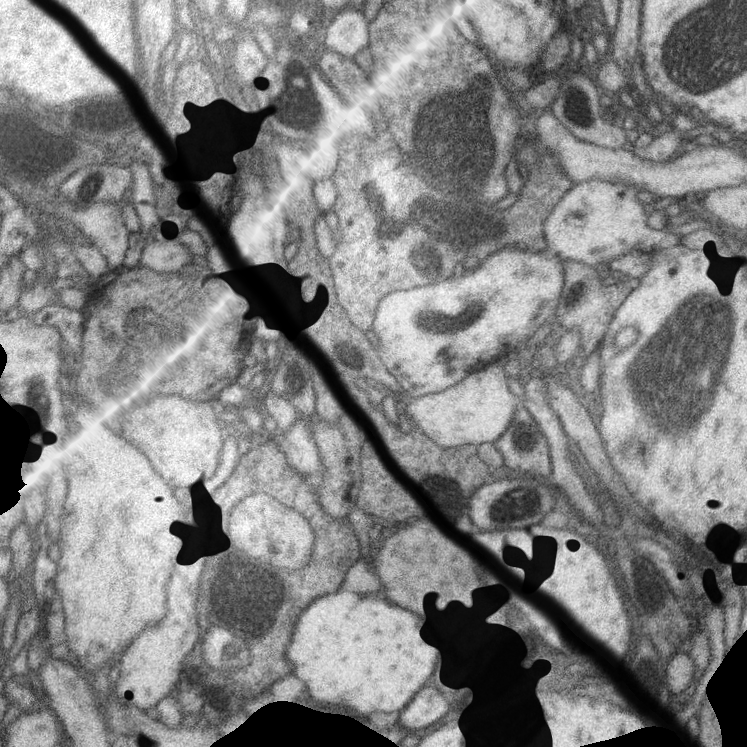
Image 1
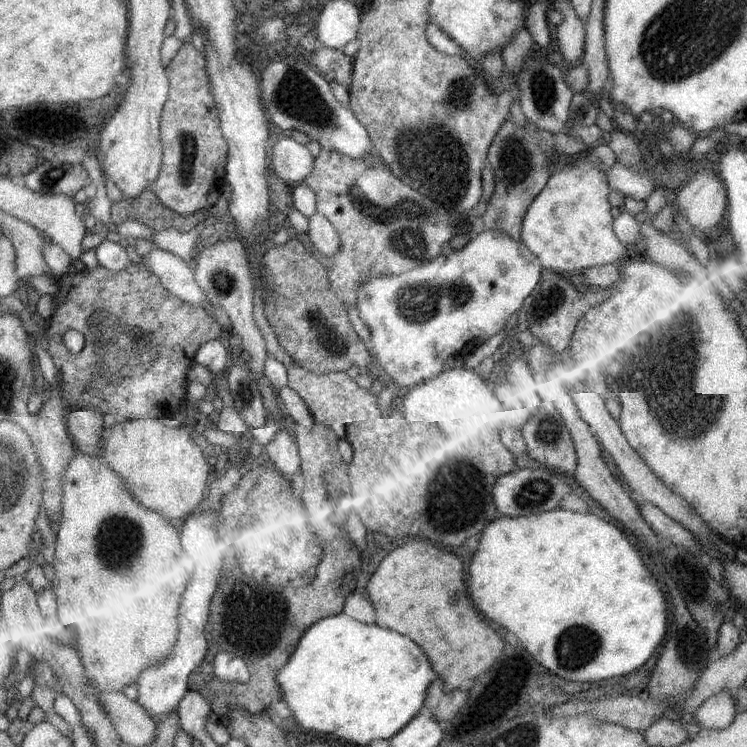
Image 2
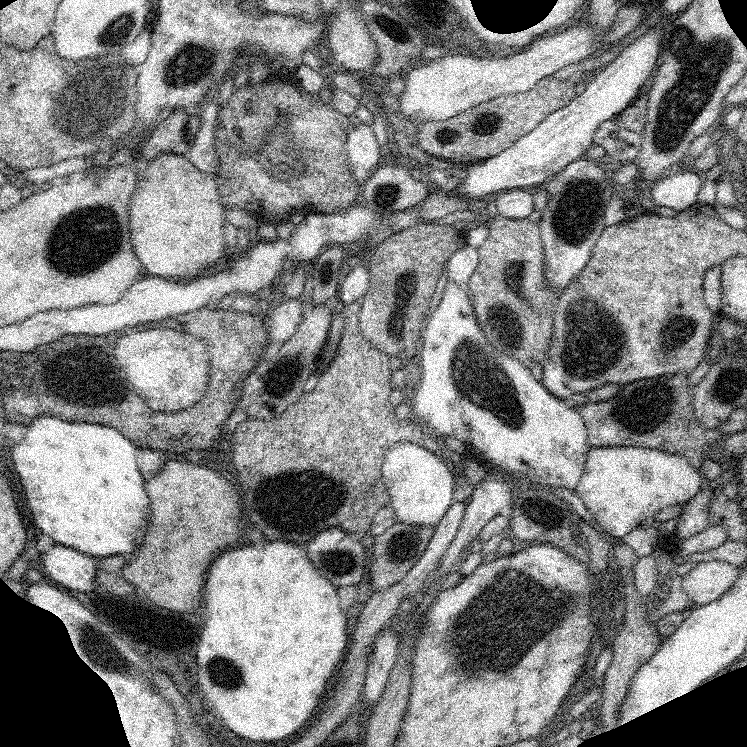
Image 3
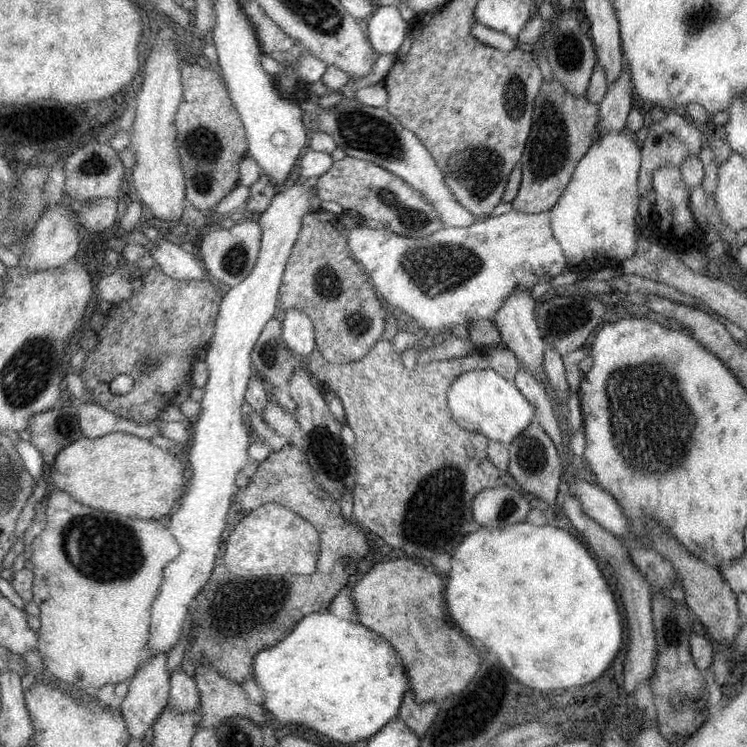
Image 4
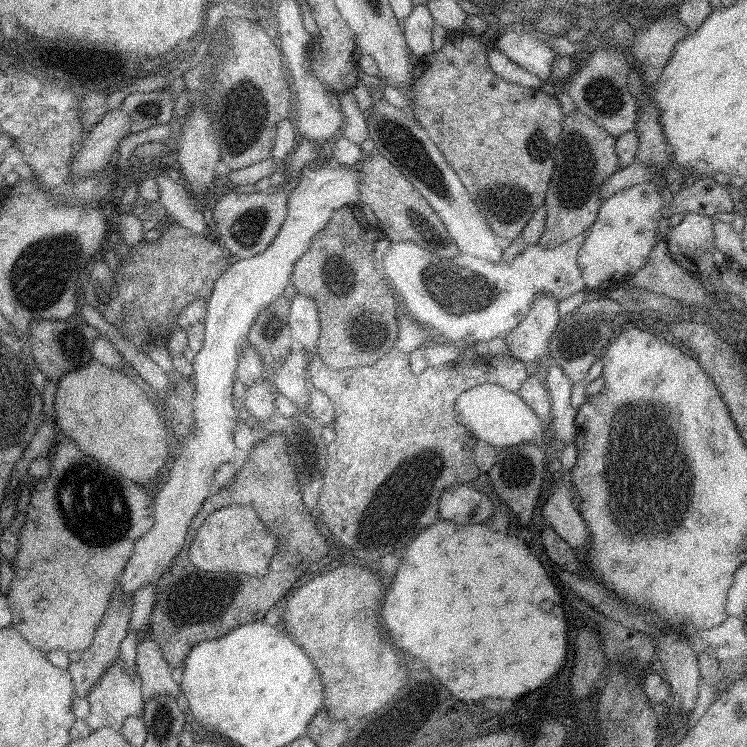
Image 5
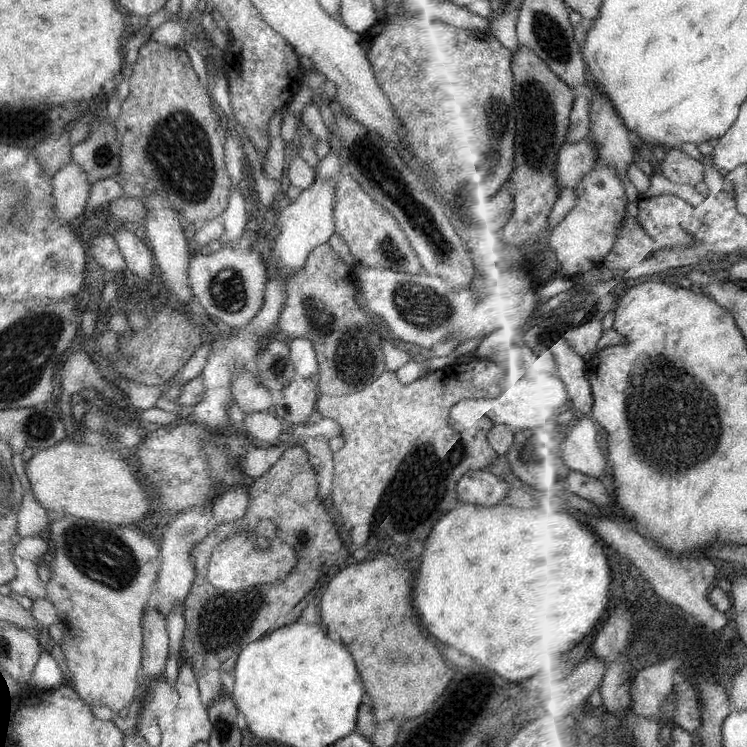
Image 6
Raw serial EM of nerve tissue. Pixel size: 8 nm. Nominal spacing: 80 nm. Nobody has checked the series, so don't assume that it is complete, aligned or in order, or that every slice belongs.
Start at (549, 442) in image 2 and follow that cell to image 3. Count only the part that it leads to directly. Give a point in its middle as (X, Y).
(398, 548)

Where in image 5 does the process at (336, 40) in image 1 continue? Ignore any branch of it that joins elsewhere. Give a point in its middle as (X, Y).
(418, 26)

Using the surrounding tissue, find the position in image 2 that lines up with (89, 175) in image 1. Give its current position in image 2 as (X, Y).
(46, 175)

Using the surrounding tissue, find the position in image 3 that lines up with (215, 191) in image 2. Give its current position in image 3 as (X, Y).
(453, 164)

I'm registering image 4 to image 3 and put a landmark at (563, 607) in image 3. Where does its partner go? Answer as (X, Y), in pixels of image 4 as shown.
(671, 350)

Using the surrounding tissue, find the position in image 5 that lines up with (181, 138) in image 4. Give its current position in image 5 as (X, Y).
(230, 97)

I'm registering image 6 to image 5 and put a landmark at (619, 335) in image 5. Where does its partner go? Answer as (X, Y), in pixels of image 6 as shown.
(629, 293)

